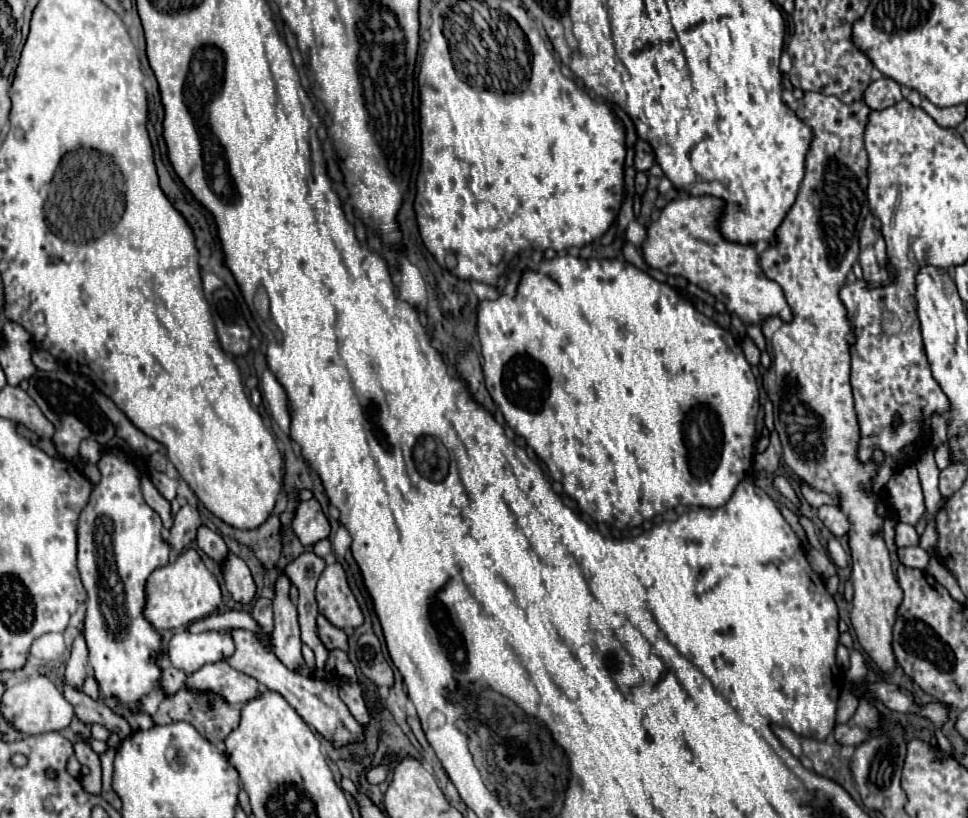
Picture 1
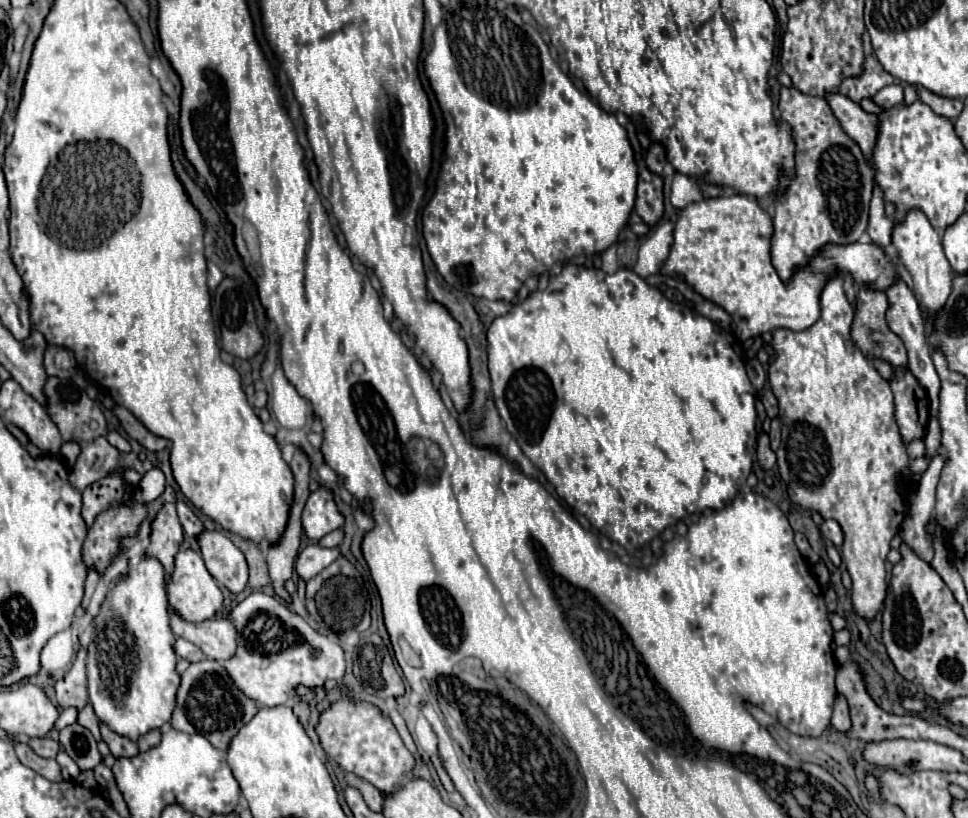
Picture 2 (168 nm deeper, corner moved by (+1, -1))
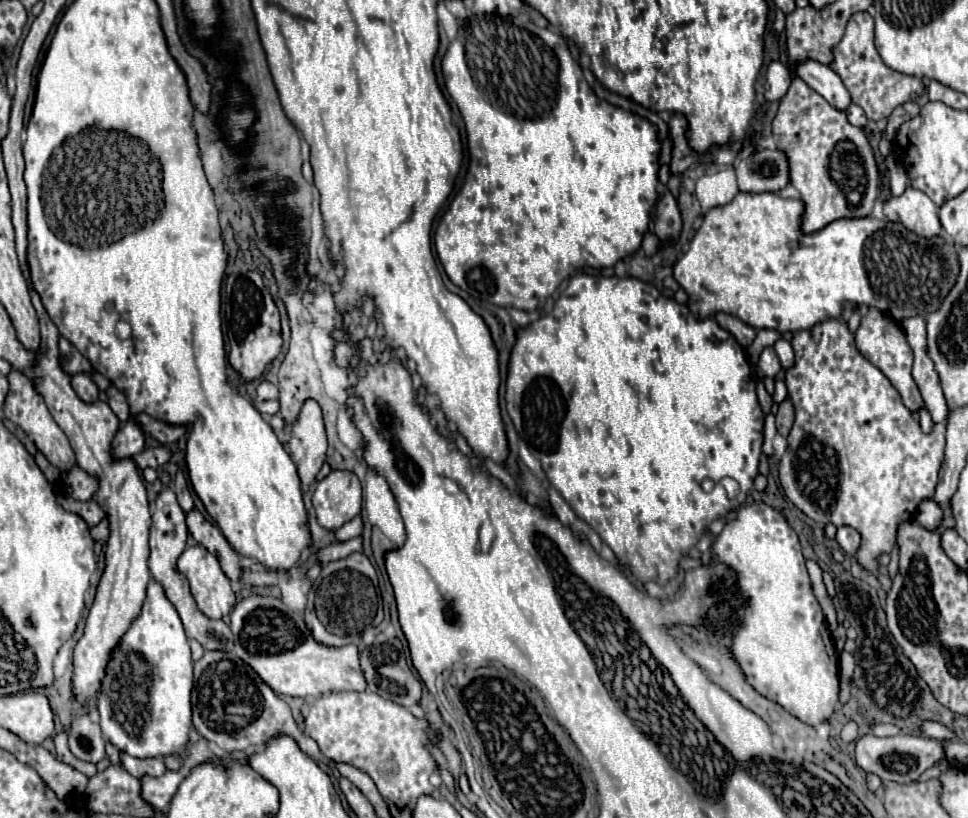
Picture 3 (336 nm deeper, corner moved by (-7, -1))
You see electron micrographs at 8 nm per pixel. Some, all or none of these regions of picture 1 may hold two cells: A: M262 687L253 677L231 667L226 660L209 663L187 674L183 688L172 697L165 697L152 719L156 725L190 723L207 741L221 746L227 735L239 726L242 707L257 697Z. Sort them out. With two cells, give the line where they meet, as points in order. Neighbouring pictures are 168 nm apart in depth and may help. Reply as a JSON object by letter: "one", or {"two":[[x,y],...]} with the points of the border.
{"A":{"two":[[183,688],[192,691],[213,691],[233,707],[240,709]]}}

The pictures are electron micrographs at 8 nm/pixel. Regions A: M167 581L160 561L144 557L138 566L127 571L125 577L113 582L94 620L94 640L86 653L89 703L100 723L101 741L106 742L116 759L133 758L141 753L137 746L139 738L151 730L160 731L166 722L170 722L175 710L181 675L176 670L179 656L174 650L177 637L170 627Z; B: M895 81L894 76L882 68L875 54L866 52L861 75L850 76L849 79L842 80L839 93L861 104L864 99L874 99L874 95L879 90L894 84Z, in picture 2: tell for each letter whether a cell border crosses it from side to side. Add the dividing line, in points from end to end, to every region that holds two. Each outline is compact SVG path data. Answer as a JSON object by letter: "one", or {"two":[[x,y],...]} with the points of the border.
{"A":{"two":[[100,723],[106,723],[119,735],[127,736],[136,743]]},"B":"one"}

